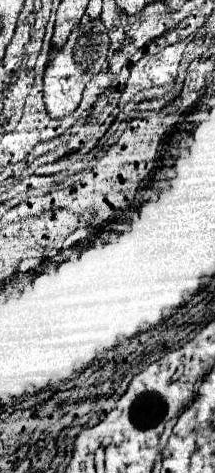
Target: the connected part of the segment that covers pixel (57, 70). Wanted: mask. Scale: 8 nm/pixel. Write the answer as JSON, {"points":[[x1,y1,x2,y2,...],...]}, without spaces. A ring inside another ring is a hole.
{"points":[[92,19,76,25,64,43,64,47,54,53,50,59,46,73,44,73,44,103,48,109,48,115,52,117,64,117,72,113,82,99,82,91,86,83,102,69,102,63,106,61,106,53,110,47,108,31,102,23,102,19]]}

